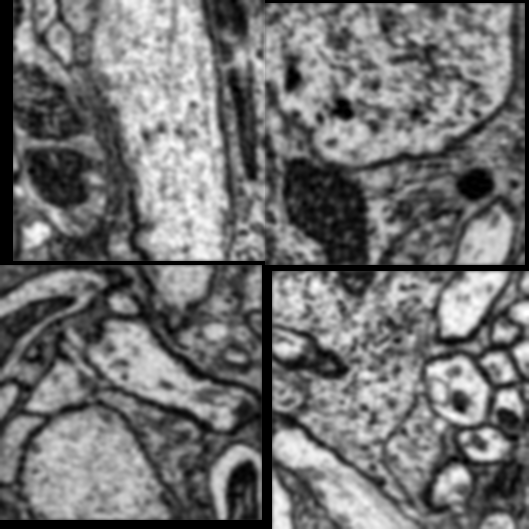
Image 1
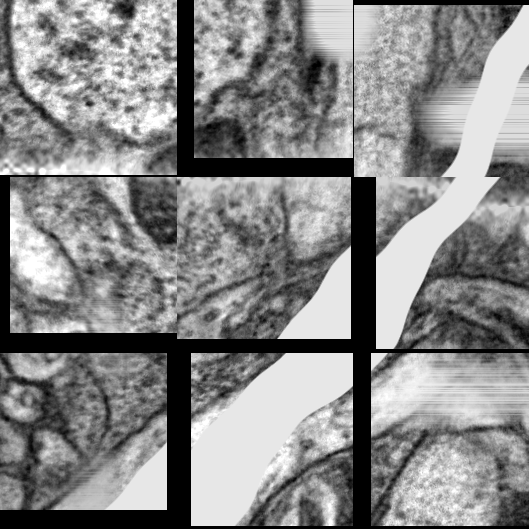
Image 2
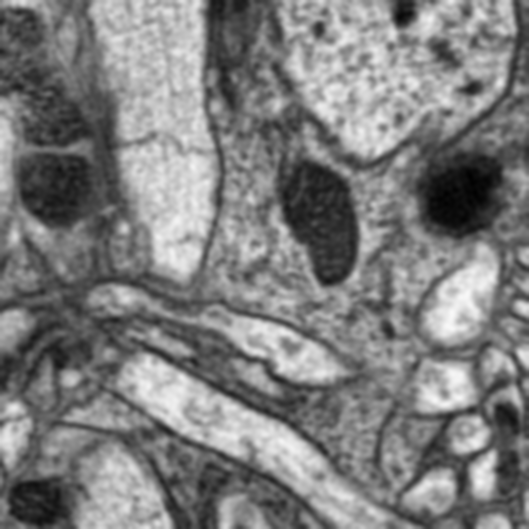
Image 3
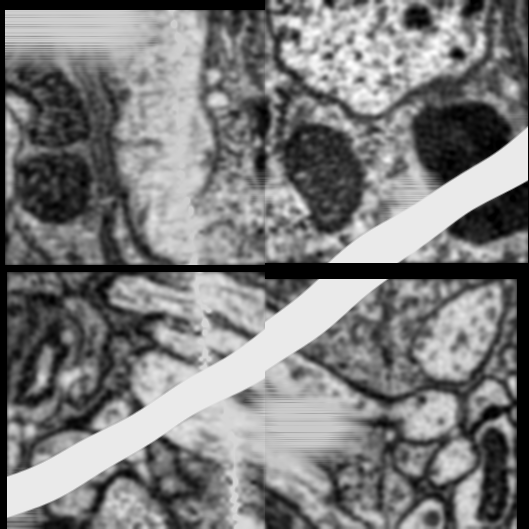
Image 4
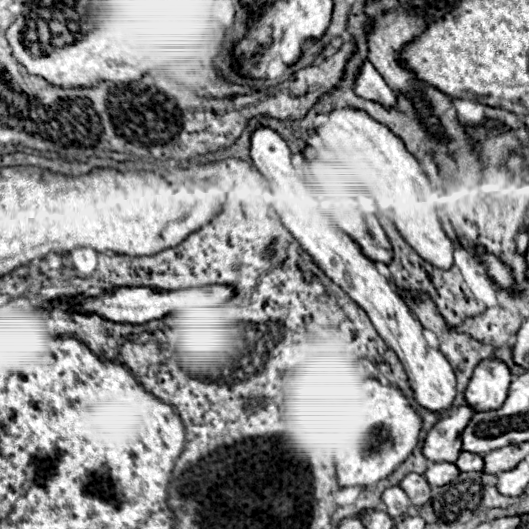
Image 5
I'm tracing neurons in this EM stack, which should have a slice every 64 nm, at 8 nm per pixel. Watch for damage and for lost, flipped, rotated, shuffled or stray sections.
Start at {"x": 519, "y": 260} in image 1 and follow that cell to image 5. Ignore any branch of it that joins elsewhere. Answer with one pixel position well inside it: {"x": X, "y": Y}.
{"x": 379, "y": 523}

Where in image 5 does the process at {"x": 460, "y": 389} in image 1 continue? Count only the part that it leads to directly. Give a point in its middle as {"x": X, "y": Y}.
{"x": 428, "y": 369}

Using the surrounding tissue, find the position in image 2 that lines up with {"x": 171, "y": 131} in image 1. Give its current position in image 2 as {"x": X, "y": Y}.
{"x": 368, "y": 126}

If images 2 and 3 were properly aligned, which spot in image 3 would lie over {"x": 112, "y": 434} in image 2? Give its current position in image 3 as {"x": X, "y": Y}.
{"x": 371, "y": 470}

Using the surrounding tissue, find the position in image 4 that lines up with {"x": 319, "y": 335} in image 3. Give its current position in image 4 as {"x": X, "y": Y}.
{"x": 321, "y": 360}

